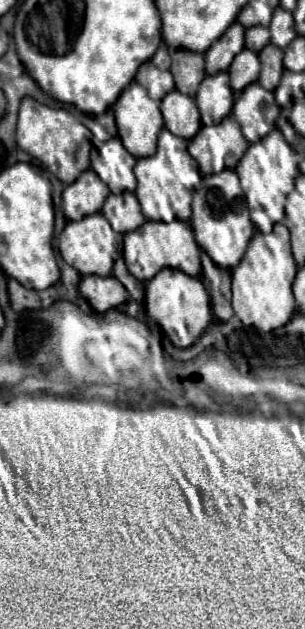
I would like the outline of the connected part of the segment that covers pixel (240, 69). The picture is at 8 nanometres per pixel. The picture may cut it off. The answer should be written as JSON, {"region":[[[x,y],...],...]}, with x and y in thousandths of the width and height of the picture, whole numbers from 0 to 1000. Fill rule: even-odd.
{"region":[[[797,79],[770,89],[770,95],[751,105],[751,121],[757,121],[757,140],[770,146],[790,146],[810,134],[843,130],[849,124],[849,92],[823,79]]]}

